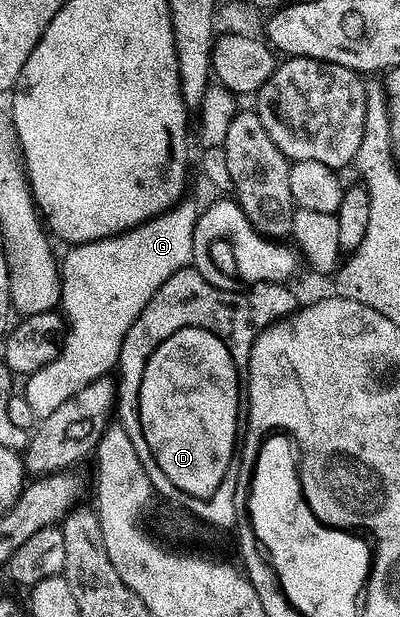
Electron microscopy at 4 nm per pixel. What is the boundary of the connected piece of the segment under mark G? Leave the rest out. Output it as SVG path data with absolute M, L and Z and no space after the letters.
M181 201L166 213L119 234L117 238L71 247L67 251L69 254L62 258L62 310L68 313L72 331L65 342L63 339L62 349L57 353L56 359L27 379L28 390L25 389L22 395L30 402L30 407L34 408L34 416L38 420L54 416L54 412L58 412L58 408L62 408L66 400L78 396L78 392L100 378L111 375L120 365L122 344L130 328L136 323L138 316L142 316L150 300L154 300L158 288L162 288L162 284L166 284L170 276L193 265L194 232L202 210L199 205L196 207L188 201Z

